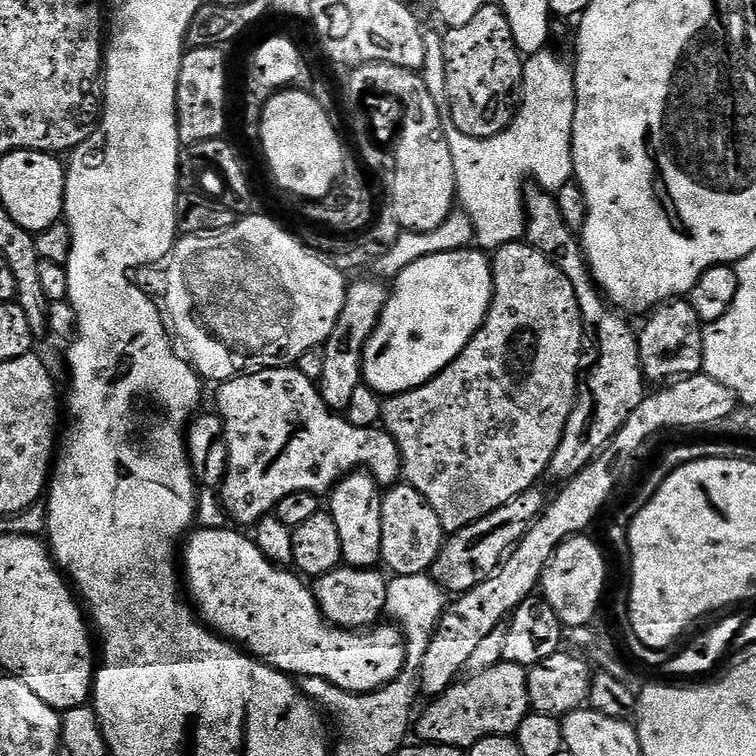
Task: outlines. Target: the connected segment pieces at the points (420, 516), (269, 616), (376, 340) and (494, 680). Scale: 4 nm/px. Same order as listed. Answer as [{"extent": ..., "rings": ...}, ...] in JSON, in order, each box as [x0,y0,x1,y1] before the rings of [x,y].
[{"extent":[380,482,446,576],"rings":[[[397,482],[382,496],[382,554],[380,559],[389,573],[398,576],[425,574],[438,558],[446,533],[438,514],[407,482]]]},{"extent":[182,526,406,692],"rings":[[[228,526],[219,528],[218,530],[197,527],[182,544],[182,580],[186,585],[187,595],[190,597],[195,611],[198,613],[199,619],[207,624],[216,635],[223,636],[225,640],[232,641],[233,644],[243,648],[248,655],[256,657],[257,660],[268,664],[272,668],[277,668],[280,672],[289,673],[296,678],[302,676],[326,678],[326,682],[330,682],[347,692],[377,692],[380,688],[385,688],[390,682],[394,682],[394,678],[398,678],[398,674],[406,662],[406,646],[404,645],[404,634],[395,623],[381,622],[364,631],[335,628],[320,613],[320,607],[316,604],[313,589],[309,585],[307,588],[304,585],[307,583],[295,571],[289,570],[284,566],[271,564],[262,554],[262,550],[258,550],[255,539],[251,535],[239,536],[238,533],[231,532],[230,529],[231,527]]]},{"extent":[363,247,492,397],"rings":[[[466,247],[457,252],[418,258],[418,262],[414,262],[414,266],[406,266],[391,285],[382,318],[364,351],[363,383],[389,397],[432,380],[450,362],[454,362],[458,354],[462,354],[472,335],[482,326],[491,301],[492,266],[483,251]]]},{"extent":[414,662,530,750],"rings":[[[503,662],[490,666],[490,670],[477,672],[451,684],[424,713],[419,713],[414,732],[425,744],[445,744],[451,748],[467,750],[487,736],[515,736],[522,722],[530,715],[528,703],[528,669],[520,664]]]}]

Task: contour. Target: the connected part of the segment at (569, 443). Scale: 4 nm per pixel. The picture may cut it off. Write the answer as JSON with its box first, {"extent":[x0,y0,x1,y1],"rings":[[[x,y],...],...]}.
{"extent":[523,182,646,482],"rings":[[[532,182],[523,189],[523,201],[527,243],[546,254],[546,258],[550,258],[550,262],[554,262],[558,270],[570,278],[570,286],[574,286],[574,294],[578,294],[578,310],[584,323],[584,365],[576,386],[576,404],[547,471],[549,477],[567,482],[607,448],[614,434],[622,430],[626,418],[638,410],[638,402],[642,402],[646,395],[646,381],[640,365],[637,333],[634,328],[632,332],[631,326],[624,321],[627,319],[609,303],[597,286],[592,271],[588,269],[581,241],[577,233],[566,226],[555,195]]]}

